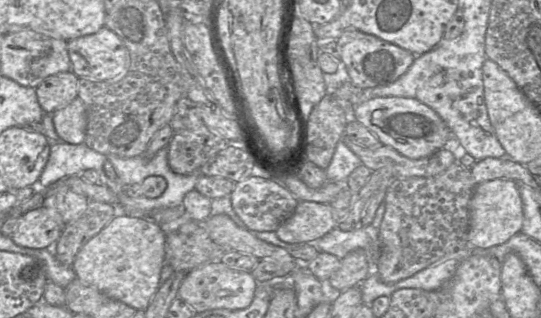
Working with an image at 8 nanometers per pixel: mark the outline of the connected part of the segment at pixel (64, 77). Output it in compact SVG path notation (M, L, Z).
M71 70L67 72L57 73L49 76L43 80L36 88L36 95L44 113L52 113L69 103L78 97L78 82L79 78Z

